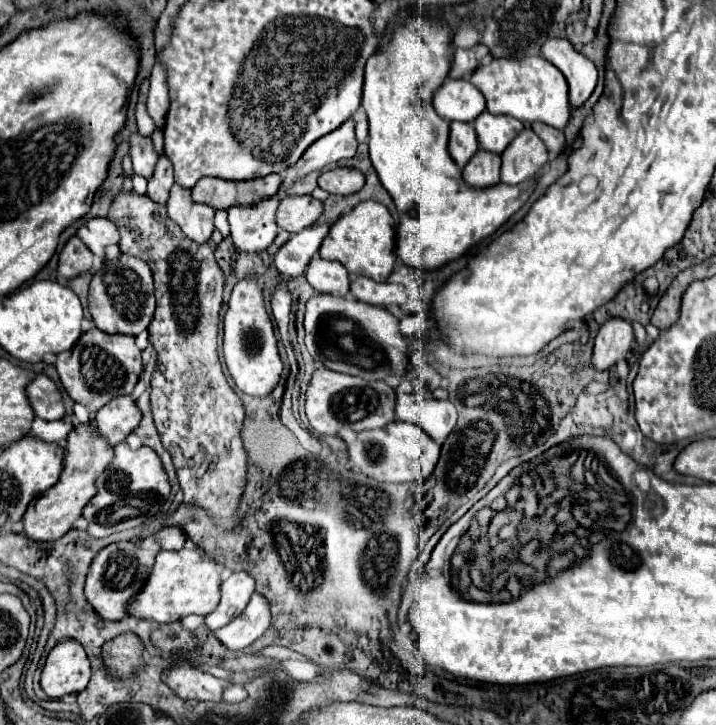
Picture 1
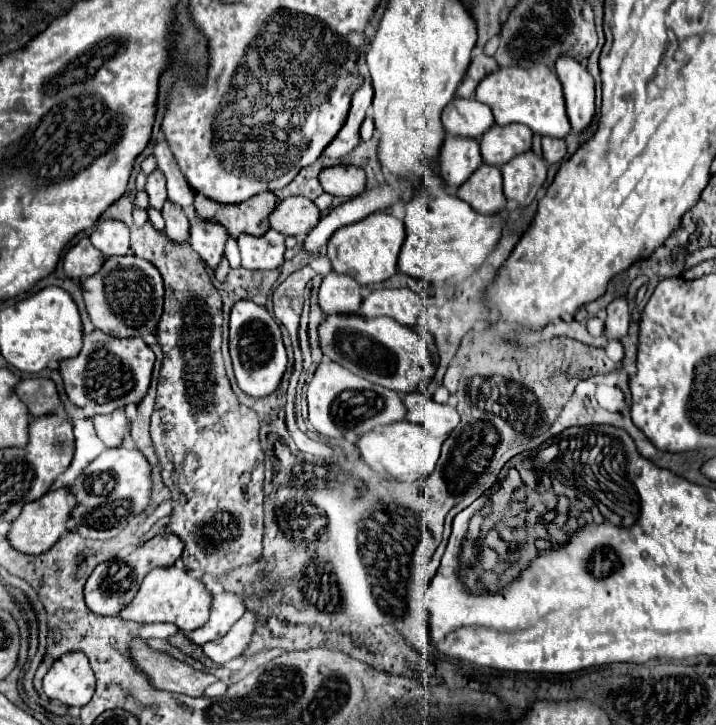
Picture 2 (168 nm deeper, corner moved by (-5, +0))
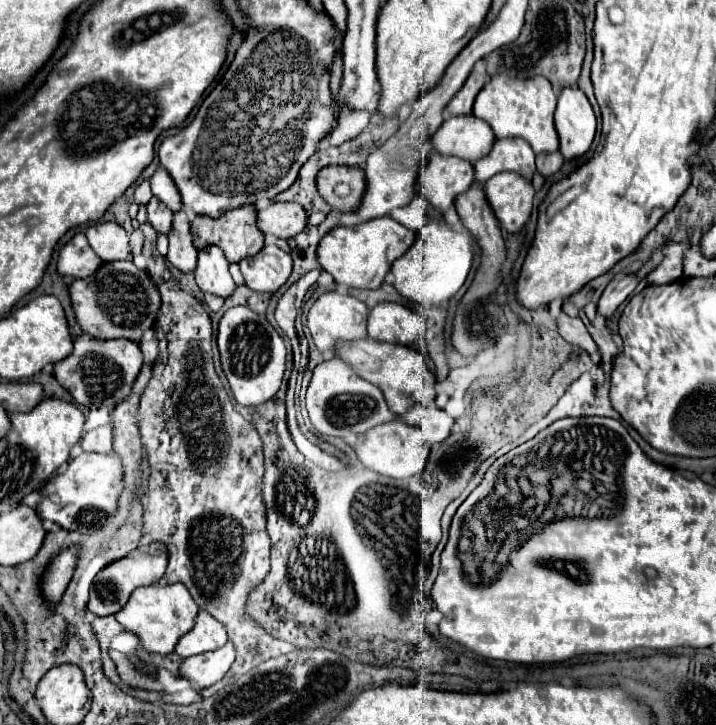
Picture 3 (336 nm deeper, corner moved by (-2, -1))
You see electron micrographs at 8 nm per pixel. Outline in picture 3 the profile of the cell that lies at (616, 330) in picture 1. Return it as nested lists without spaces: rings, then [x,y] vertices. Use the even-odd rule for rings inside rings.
[[[626,276],[622,280],[612,280],[606,286],[606,290],[604,290],[604,294],[598,302],[598,314],[604,316],[604,318],[612,318],[614,312],[618,310],[618,306],[634,292],[636,284],[638,284],[636,276]]]

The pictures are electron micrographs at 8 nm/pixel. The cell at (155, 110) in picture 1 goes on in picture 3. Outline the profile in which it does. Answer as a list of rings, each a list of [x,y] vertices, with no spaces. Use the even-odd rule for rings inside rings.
[[[158,166],[156,174],[152,176],[152,194],[156,198],[160,198],[172,212],[182,210],[182,196],[178,192],[178,186],[174,186],[176,182],[172,180],[172,176],[164,170],[164,166]]]

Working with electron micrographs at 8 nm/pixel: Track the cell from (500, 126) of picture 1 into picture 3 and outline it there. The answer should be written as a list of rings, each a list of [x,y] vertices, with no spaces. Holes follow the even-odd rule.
[[[502,138],[496,140],[492,150],[476,160],[476,178],[478,182],[486,182],[498,172],[512,170],[522,174],[524,178],[532,178],[536,166],[534,166],[534,150],[530,150],[530,144],[522,138]]]

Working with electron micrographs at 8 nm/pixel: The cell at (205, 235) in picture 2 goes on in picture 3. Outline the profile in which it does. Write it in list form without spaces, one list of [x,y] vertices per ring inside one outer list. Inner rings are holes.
[[[214,244],[206,246],[204,250],[198,250],[198,266],[194,274],[196,274],[196,284],[204,292],[212,292],[226,298],[236,288],[228,272],[228,260],[224,258],[222,250]]]

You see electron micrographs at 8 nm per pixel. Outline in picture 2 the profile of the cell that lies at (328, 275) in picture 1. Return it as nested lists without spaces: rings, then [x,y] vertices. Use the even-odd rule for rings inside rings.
[[[329,273],[319,287],[319,307],[323,315],[357,315],[361,301],[361,285],[351,277]]]

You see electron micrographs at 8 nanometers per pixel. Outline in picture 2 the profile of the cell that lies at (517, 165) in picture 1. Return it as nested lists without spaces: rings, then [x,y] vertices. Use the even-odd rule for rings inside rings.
[[[527,151],[505,163],[501,167],[501,175],[505,197],[515,201],[519,207],[527,207],[535,199],[539,187],[545,183],[547,163],[533,151]]]

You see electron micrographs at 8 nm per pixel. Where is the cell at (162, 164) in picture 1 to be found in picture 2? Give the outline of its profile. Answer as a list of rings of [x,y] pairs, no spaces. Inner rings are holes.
[[[167,201],[165,207],[163,207],[163,219],[167,223],[167,237],[173,241],[173,243],[187,243],[189,239],[189,219],[185,215],[185,211],[177,205],[177,203],[171,203]]]

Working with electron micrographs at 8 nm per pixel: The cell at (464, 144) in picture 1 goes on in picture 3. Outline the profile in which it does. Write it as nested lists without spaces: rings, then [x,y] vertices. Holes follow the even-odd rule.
[[[434,152],[428,158],[424,174],[418,174],[418,193],[438,212],[446,212],[454,198],[474,182],[472,162],[458,156],[442,156]]]

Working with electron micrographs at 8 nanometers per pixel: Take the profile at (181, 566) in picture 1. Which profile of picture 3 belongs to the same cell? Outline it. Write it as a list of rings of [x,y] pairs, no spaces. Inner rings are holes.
[[[156,582],[150,586],[136,588],[128,604],[116,614],[116,620],[126,630],[138,634],[146,650],[156,652],[156,654],[168,654],[174,650],[180,636],[184,636],[186,632],[190,632],[190,628],[194,628],[196,614],[198,614],[198,606],[184,584],[178,582],[178,584],[162,586]]]

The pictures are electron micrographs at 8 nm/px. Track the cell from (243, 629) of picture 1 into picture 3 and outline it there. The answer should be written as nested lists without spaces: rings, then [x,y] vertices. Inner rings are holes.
[[[228,640],[222,648],[212,652],[202,652],[192,658],[186,658],[180,666],[182,678],[198,684],[200,688],[208,688],[218,682],[234,662],[234,644]]]

